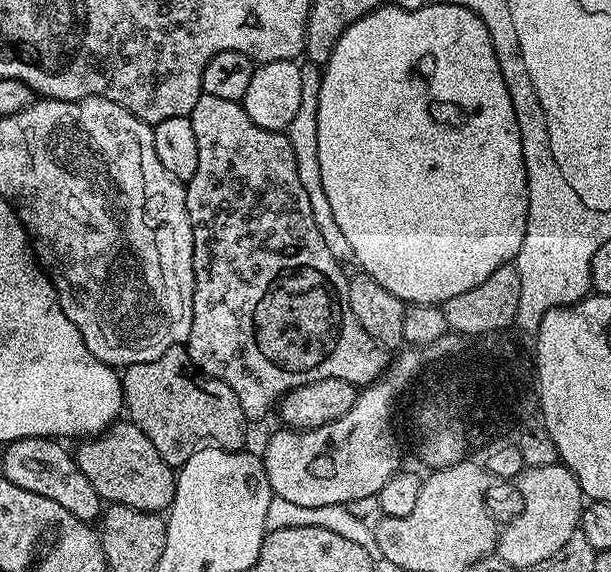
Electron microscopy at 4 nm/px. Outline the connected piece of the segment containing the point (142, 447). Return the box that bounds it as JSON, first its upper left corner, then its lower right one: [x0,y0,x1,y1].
[73,422,176,514]

